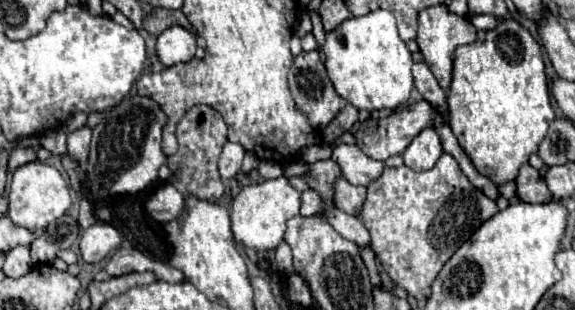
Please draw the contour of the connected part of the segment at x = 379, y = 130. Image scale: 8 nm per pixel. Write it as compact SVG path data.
M416 102L416 104L410 104L408 108L404 110L398 110L394 112L392 116L388 118L382 118L382 120L376 120L376 118L370 118L366 122L360 124L360 128L356 130L354 138L356 138L356 146L362 146L362 152L366 156L370 156L372 160L386 160L394 154L402 154L408 144L412 142L412 138L416 134L420 134L420 130L424 130L426 126L430 126L434 122L434 108L428 104L428 102Z

